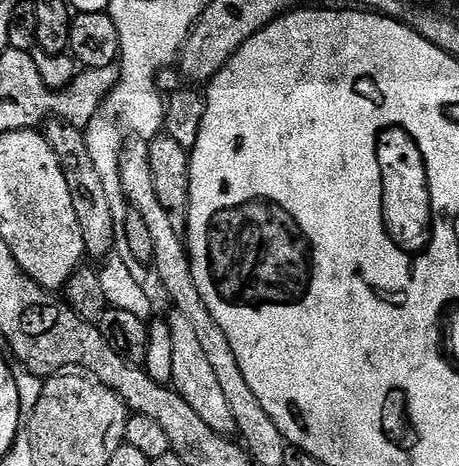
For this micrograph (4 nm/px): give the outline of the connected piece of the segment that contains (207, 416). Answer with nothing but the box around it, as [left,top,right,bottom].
[166,312,236,435]

